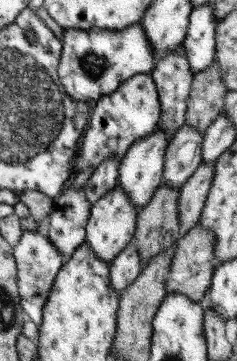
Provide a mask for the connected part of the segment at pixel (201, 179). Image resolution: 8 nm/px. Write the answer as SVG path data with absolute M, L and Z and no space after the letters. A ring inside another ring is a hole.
M202 161L179 189L178 232L181 235L198 223L198 218L211 185L213 172L214 161L208 161L207 163Z

